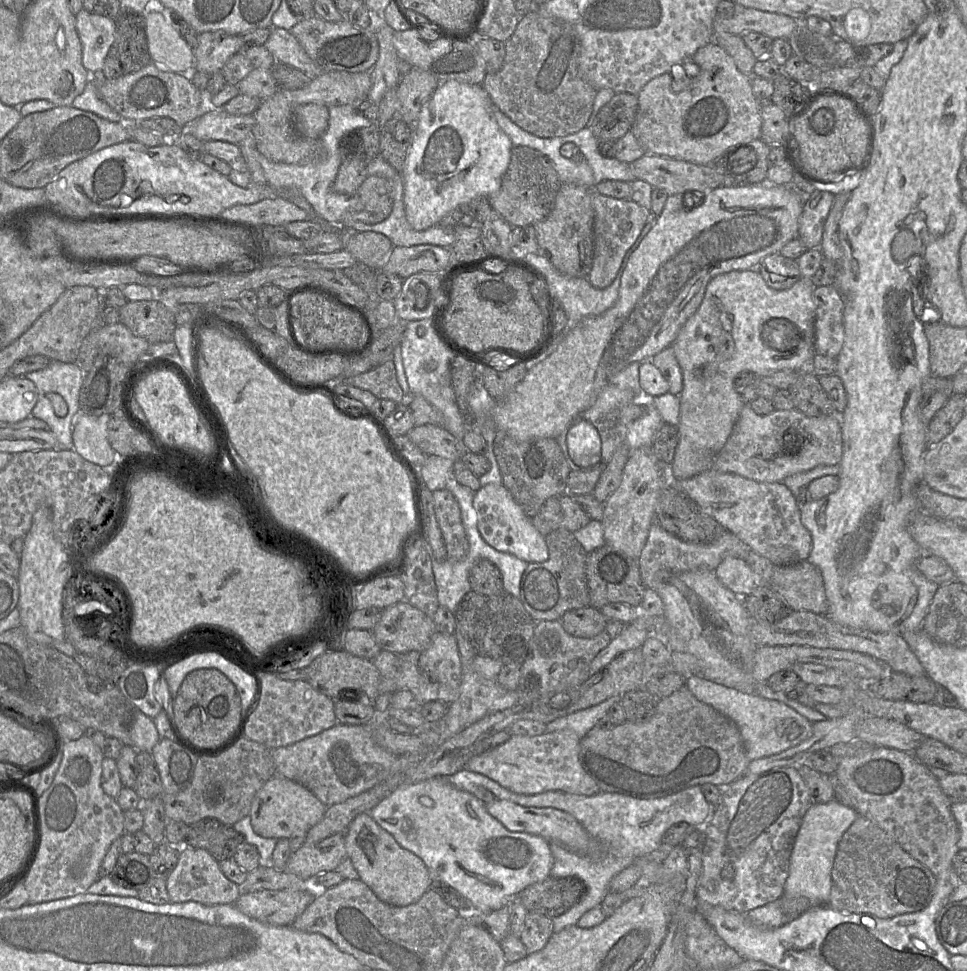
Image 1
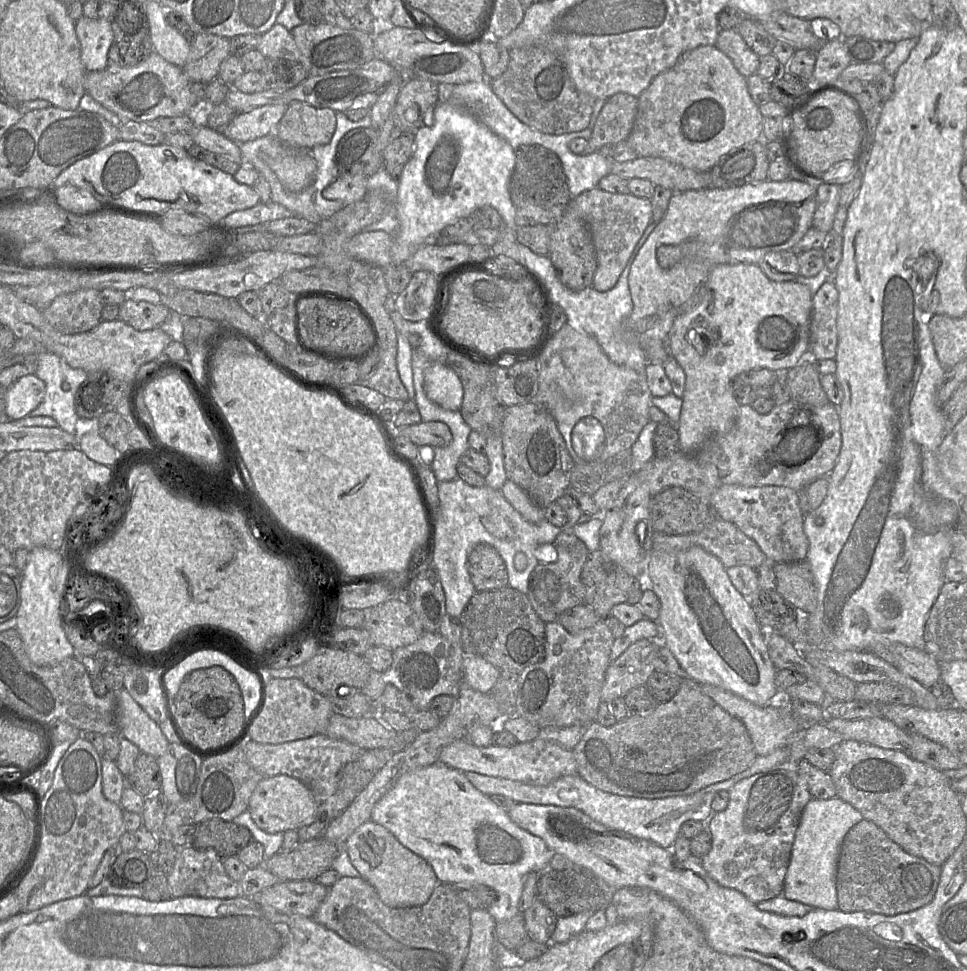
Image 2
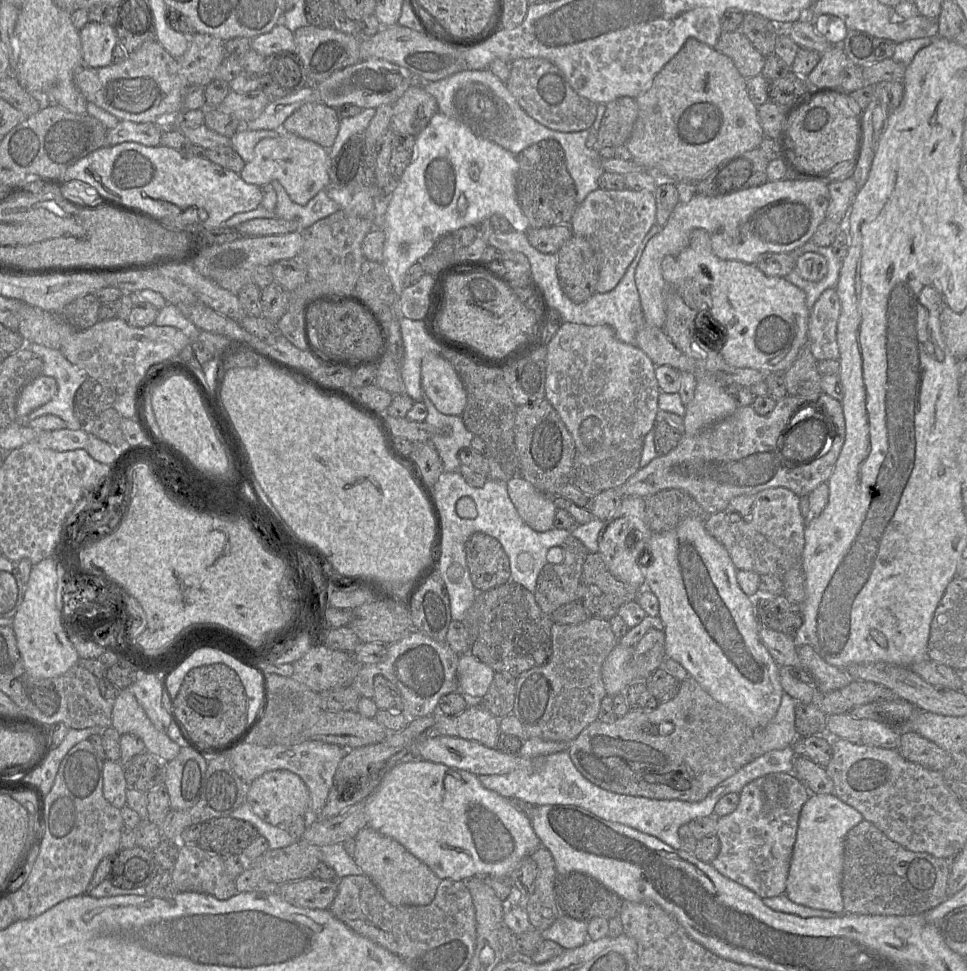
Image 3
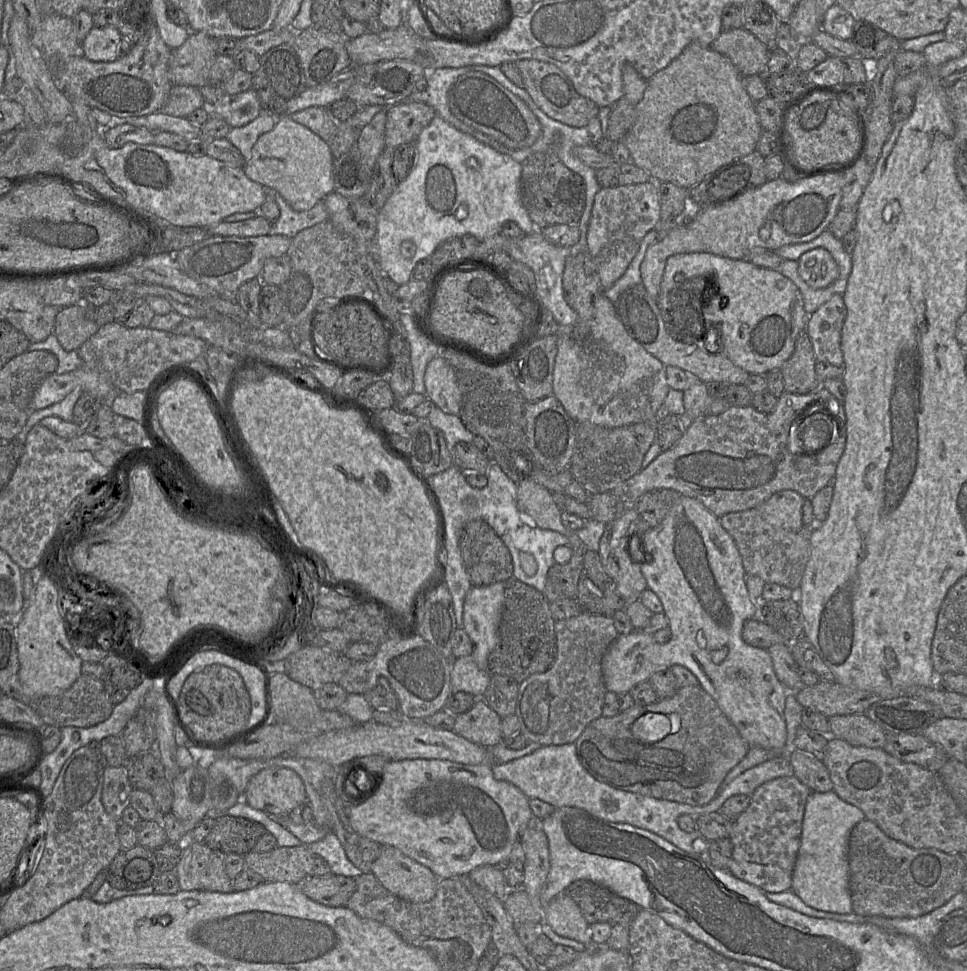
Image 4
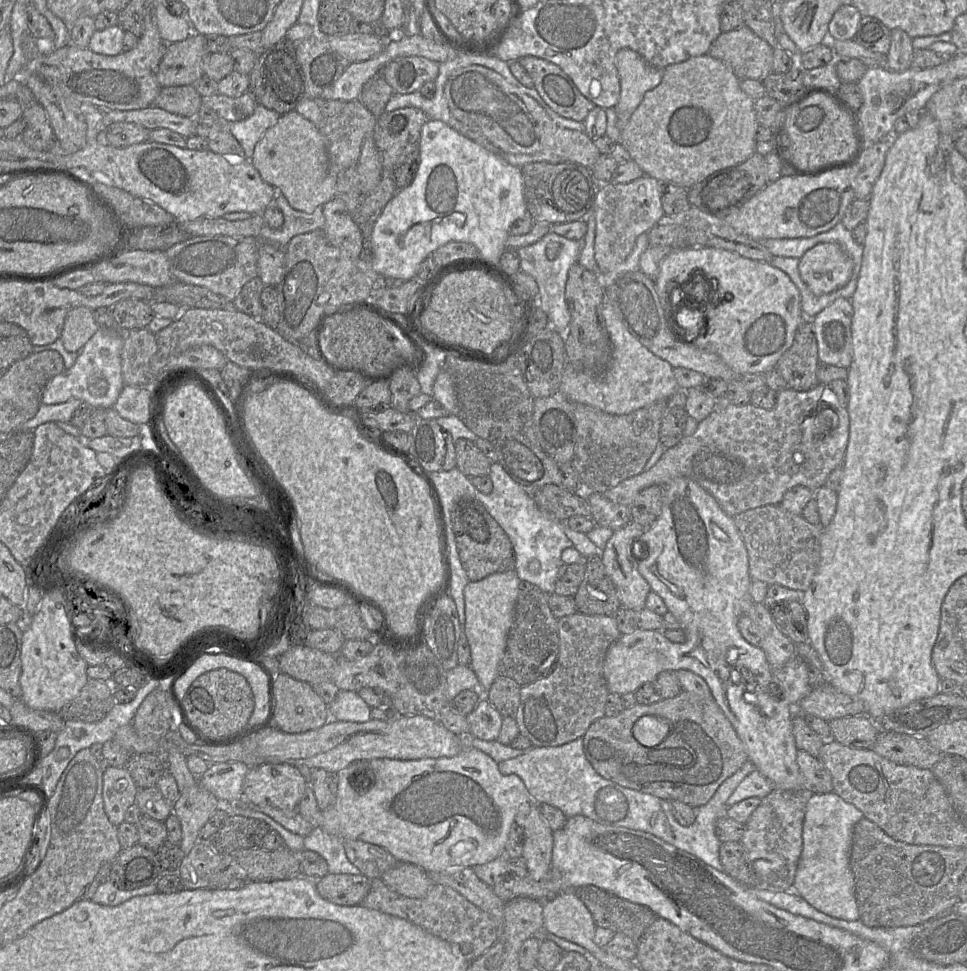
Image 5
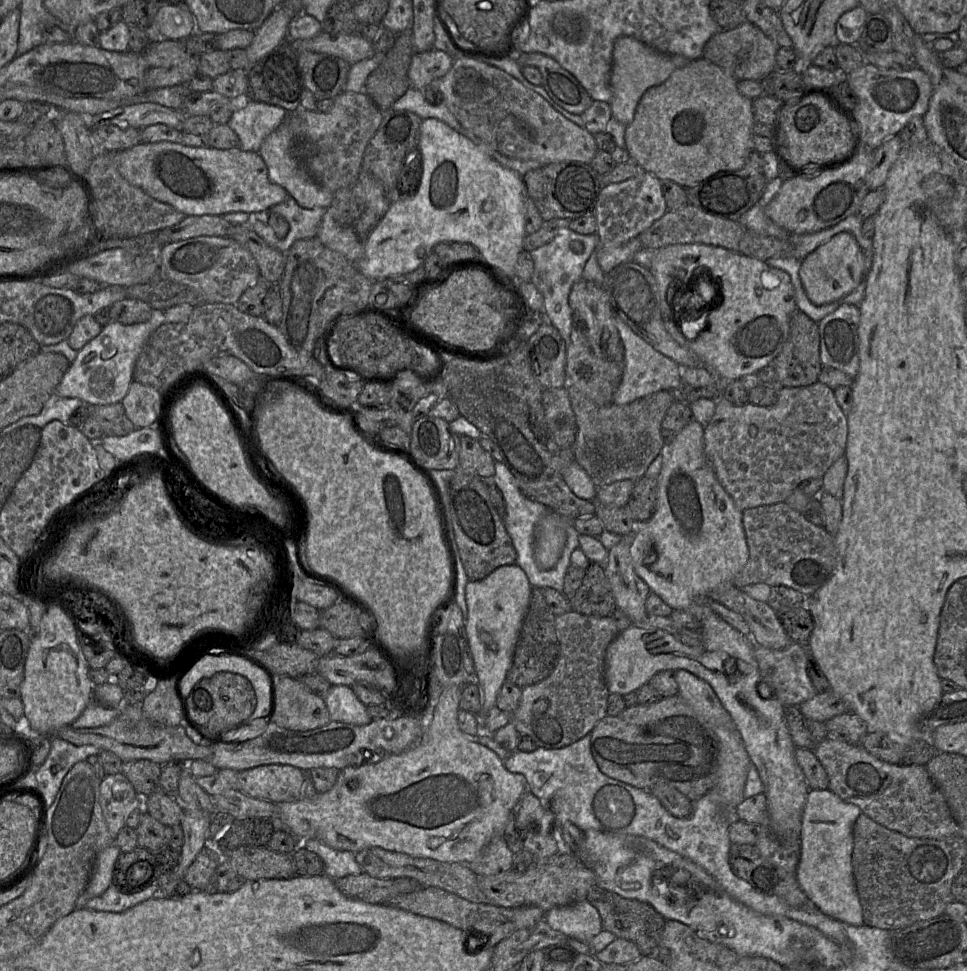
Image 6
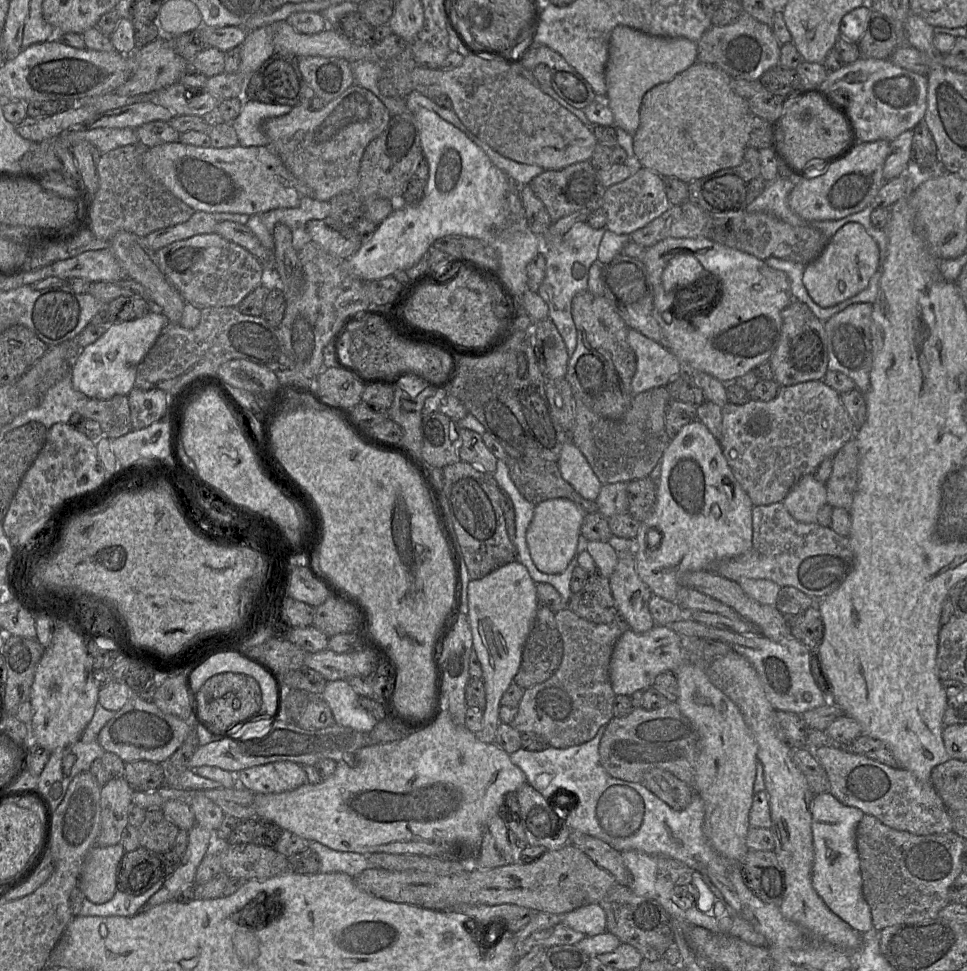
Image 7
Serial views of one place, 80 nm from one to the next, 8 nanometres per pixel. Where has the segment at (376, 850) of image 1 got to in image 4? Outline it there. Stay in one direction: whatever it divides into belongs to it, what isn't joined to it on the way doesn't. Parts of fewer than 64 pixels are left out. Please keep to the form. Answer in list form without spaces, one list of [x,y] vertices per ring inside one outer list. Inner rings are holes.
[[[381,845],[381,853],[372,865],[371,873],[392,894],[414,903],[432,900],[436,894],[439,881],[439,878],[429,868],[388,845]]]

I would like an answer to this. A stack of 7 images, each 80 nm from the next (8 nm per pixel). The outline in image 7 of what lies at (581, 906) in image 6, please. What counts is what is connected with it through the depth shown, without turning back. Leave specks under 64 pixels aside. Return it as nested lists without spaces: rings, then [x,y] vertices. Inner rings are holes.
[[[588,904],[564,913],[563,922],[586,936],[595,936],[606,931],[606,915],[599,904]]]

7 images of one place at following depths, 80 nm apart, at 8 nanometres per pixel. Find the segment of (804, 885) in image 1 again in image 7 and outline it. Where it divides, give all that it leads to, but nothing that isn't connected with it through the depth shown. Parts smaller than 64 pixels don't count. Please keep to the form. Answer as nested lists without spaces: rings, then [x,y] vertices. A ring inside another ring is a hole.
[[[830,792],[815,794],[811,806],[814,862],[812,885],[827,907],[860,933],[873,929],[871,910],[862,891],[856,829],[865,815],[860,809],[842,804]]]

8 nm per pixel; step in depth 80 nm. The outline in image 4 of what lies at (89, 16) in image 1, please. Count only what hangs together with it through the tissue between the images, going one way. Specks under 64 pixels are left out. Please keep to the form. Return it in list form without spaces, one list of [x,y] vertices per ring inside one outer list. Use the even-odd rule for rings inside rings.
[[[94,26],[81,43],[80,53],[90,61],[113,62],[119,58],[121,39],[115,26]]]

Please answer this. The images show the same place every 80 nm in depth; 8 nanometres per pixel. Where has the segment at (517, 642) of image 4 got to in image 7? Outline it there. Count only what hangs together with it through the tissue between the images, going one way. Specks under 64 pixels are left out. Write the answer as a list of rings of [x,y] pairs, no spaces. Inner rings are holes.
[[[539,602],[513,683],[527,689],[544,682],[559,668],[562,657],[563,642],[555,621],[555,613]]]

